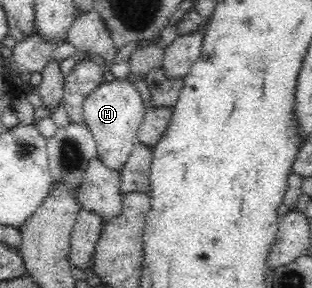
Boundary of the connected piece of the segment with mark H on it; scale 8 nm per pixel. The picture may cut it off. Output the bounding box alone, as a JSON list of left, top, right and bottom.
[83,77,146,172]

